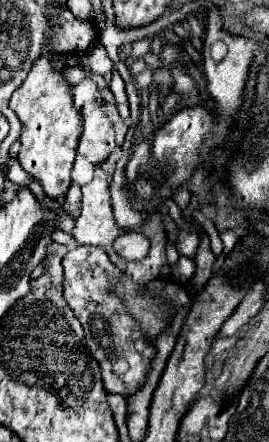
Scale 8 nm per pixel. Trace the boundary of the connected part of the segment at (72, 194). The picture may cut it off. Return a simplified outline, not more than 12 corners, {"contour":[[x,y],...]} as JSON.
{"contour":[[72,184],[62,208],[73,219],[80,215],[81,189]]}

